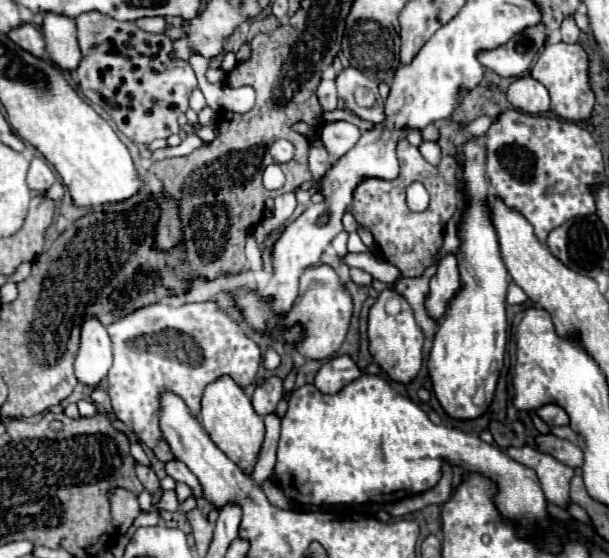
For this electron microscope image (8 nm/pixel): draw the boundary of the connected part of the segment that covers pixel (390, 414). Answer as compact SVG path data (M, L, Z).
M363 374L353 380L337 394L323 394L313 384L305 384L291 392L289 408L281 424L281 440L277 450L277 464L273 478L281 484L285 478L293 480L295 490L299 494L301 504L319 506L319 504L393 504L401 498L423 494L431 490L443 476L445 462L449 466L459 466L466 472L475 472L487 476L497 482L499 494L495 496L495 504L505 518L513 518L519 522L521 534L533 534L535 524L545 526L547 510L545 496L539 484L537 474L511 460L497 446L485 444L479 436L471 436L453 428L433 424L427 414L413 404L409 398L397 394L391 384L381 376Z

